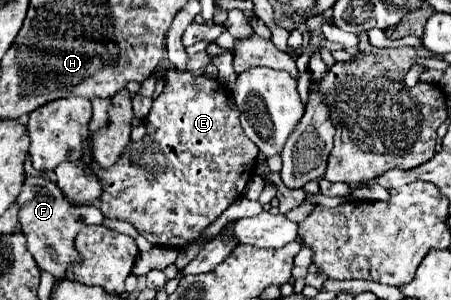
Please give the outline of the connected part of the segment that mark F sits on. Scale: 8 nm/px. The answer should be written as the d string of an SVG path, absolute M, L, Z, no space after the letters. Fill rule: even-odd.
M26 177L24 185L22 185L22 193L16 199L20 203L20 225L22 225L22 233L28 239L28 251L32 253L34 261L38 263L38 267L42 271L48 271L54 279L66 279L66 271L68 267L72 267L72 263L76 263L76 259L80 259L80 255L76 255L76 247L74 247L74 237L76 233L82 229L82 225L88 223L102 223L102 213L96 211L96 207L92 205L84 205L84 211L74 207L72 203L68 203L62 195L62 191L48 179L44 177ZM48 247L52 247L56 251L56 255L48 255Z

